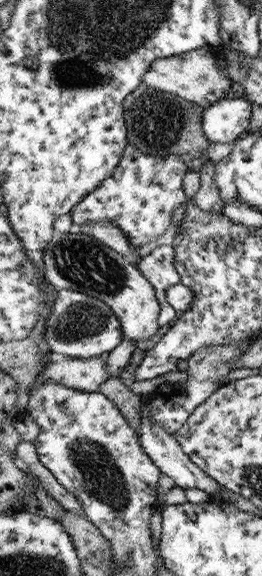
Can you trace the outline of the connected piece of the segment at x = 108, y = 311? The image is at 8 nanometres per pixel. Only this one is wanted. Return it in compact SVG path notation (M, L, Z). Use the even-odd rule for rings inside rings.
M62 289L58 292L49 325L45 332L47 348L61 357L94 358L116 349L124 340L124 331L120 318L112 307L100 298L82 294L80 290Z

